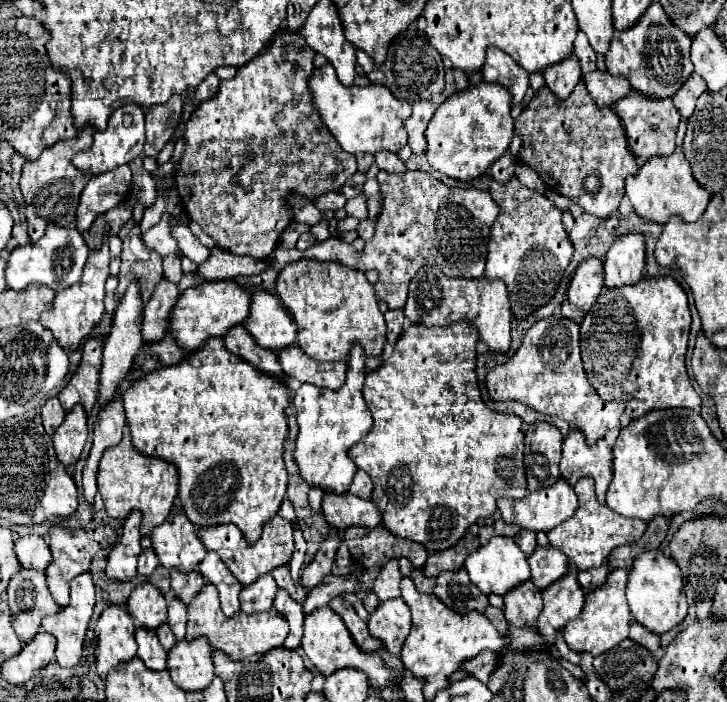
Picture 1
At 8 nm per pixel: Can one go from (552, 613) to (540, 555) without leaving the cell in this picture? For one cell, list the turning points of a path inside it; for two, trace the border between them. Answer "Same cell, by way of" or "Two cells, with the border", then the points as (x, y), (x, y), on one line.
Two cells, with the border (542, 591), (557, 582), (557, 580), (560, 580), (560, 577), (565, 576), (570, 570), (570, 563)

